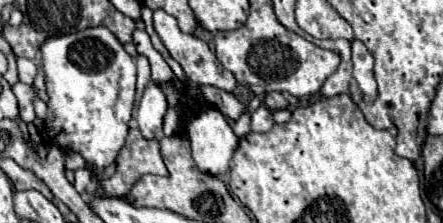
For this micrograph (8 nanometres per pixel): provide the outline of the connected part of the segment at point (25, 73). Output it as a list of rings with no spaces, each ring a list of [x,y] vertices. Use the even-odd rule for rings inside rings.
[[[17,60],[17,68],[19,68],[19,80],[23,84],[31,86],[35,82],[35,76],[37,76],[35,62],[31,62],[31,60]]]

